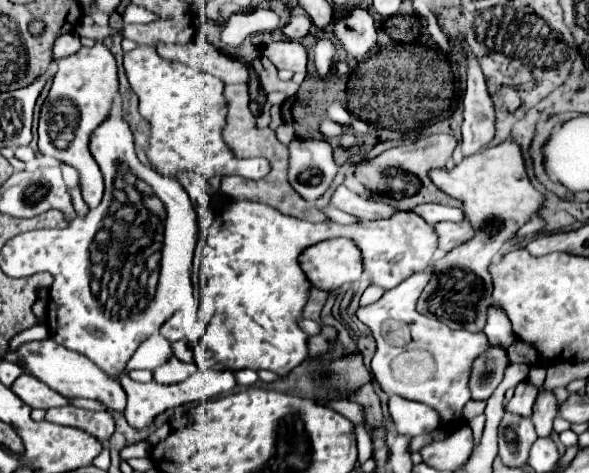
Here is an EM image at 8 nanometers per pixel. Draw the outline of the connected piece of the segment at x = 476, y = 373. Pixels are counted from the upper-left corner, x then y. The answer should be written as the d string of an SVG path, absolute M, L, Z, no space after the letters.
M492 342L488 348L476 356L470 372L470 392L472 400L488 400L492 392L498 388L498 384L504 378L504 370L508 368L508 352L502 346L494 346Z

